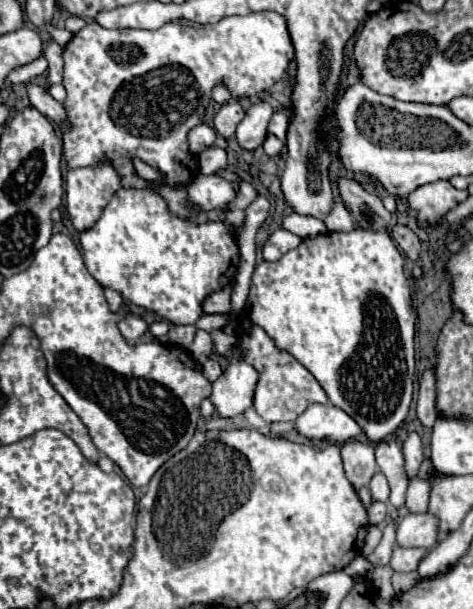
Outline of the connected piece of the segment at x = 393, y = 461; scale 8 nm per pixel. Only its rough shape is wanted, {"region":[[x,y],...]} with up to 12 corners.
{"region":[[395,440],[375,446],[377,466],[391,486],[389,502],[405,504],[409,486],[403,450]]}

